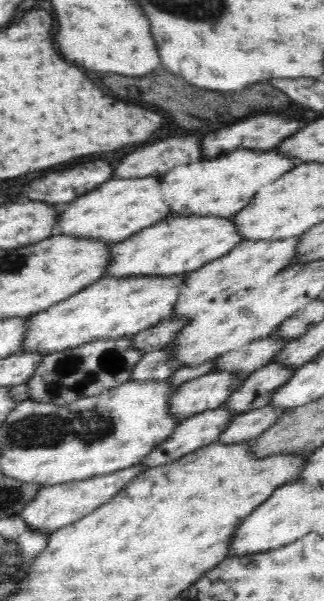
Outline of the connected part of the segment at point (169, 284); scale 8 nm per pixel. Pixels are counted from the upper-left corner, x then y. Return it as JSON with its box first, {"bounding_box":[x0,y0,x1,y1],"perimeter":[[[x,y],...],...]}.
{"bounding_box":[18,276,182,359],"perimeter":[[[142,276],[128,280],[98,279],[64,301],[31,315],[23,326],[18,353],[26,352],[26,355],[42,359],[96,340],[131,338],[144,329],[156,326],[170,313],[174,297],[178,295],[178,285],[182,285],[182,277],[174,277],[174,281],[168,277],[149,279]]]}

